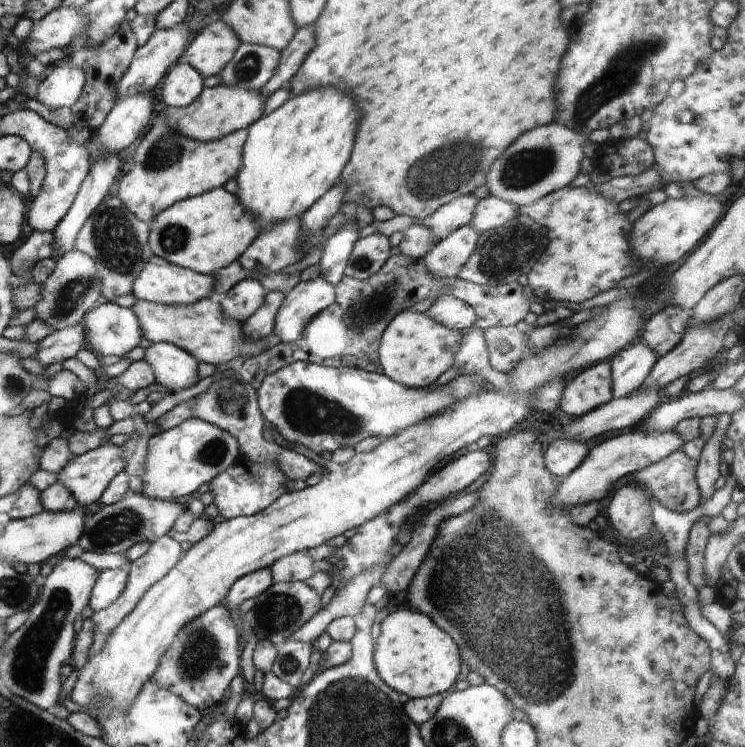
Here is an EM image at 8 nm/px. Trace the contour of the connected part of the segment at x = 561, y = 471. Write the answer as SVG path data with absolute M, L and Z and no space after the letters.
M566 436L554 437L543 454L545 467L554 476L564 478L584 462L588 453L589 450L582 441L568 439Z

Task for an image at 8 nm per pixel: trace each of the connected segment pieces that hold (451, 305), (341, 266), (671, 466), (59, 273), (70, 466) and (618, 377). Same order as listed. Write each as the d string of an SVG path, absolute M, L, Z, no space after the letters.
M442 295L425 312L432 320L457 331L470 328L477 319L475 310L463 300L452 295Z
M343 222L342 228L323 246L324 253L320 261L322 277L334 288L345 275L348 257L358 239L358 230Z
M682 449L674 451L658 462L635 472L635 484L640 484L652 500L658 501L664 508L677 513L687 513L694 510L702 501L695 468L697 462L693 461Z
M76 248L65 252L56 260L53 271L43 282L41 299L33 304L35 319L45 322L52 331L84 322L85 316L95 307L96 300L101 295L95 274L95 264L89 256Z
M109 442L89 450L70 462L57 474L60 481L82 507L98 501L104 489L119 472L125 470L124 449Z
M638 343L618 351L610 361L613 398L622 398L636 393L643 386L657 358L652 349Z

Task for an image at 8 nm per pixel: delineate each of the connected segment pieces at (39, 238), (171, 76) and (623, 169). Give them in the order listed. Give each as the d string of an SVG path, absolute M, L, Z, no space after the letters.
M33 231L26 242L18 246L9 259L14 277L28 273L38 261L52 257L54 251L53 233Z
M187 62L172 65L162 81L162 100L168 107L185 107L200 96L204 78Z
M643 135L599 144L593 157L594 168L614 177L635 177L655 165L655 156Z

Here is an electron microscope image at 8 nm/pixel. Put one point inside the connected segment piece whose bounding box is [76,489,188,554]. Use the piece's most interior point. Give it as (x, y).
(115, 528)

